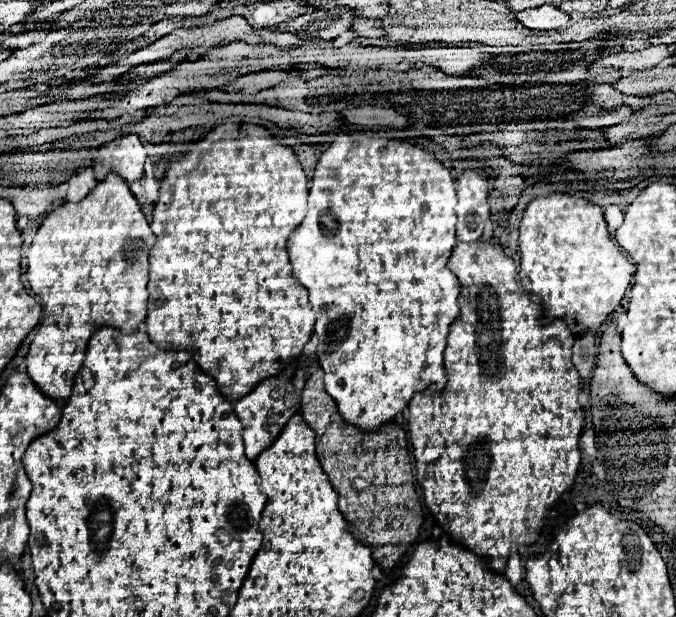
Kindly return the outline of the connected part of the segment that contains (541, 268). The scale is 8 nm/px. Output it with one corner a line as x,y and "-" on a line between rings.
558,192
550,194
548,198
536,198
524,210
520,224
520,254
522,258
518,276
524,290
542,298
546,322
562,318
574,336
598,332
624,298
624,292
628,290
634,276
634,264
628,260
628,256
624,256
620,246
614,244
608,234
602,208
586,202
584,198

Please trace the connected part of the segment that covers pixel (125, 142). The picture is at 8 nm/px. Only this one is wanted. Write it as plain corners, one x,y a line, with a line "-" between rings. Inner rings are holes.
136,134
122,136
94,152
94,174
102,182
110,172
122,176
128,184
144,176
144,164
148,154
142,146
142,140

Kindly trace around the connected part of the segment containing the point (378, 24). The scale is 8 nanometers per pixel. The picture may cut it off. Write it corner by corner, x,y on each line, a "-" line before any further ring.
356,18
350,26
356,36
360,38
380,38
384,36
384,28
382,28
382,20
366,20
366,18

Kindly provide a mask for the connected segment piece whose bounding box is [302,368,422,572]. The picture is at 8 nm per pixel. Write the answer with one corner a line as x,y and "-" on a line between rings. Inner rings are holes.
322,370
310,374
302,392
302,418
304,422
316,432
316,456
322,464
322,470
330,478
332,488
338,492
338,510
348,522
348,530
352,536
360,542
372,548
374,562
390,572
394,566
400,564
400,558
408,552
408,546
416,542
418,530
422,526
422,504
414,488
414,476
410,468
410,456
408,456
408,442
402,426
398,424
386,424
384,428
376,432
362,432
360,428
354,428
352,424
346,424
340,414
336,402
326,394
324,390
324,376
-
354,480
364,480
366,486
362,490
354,488

